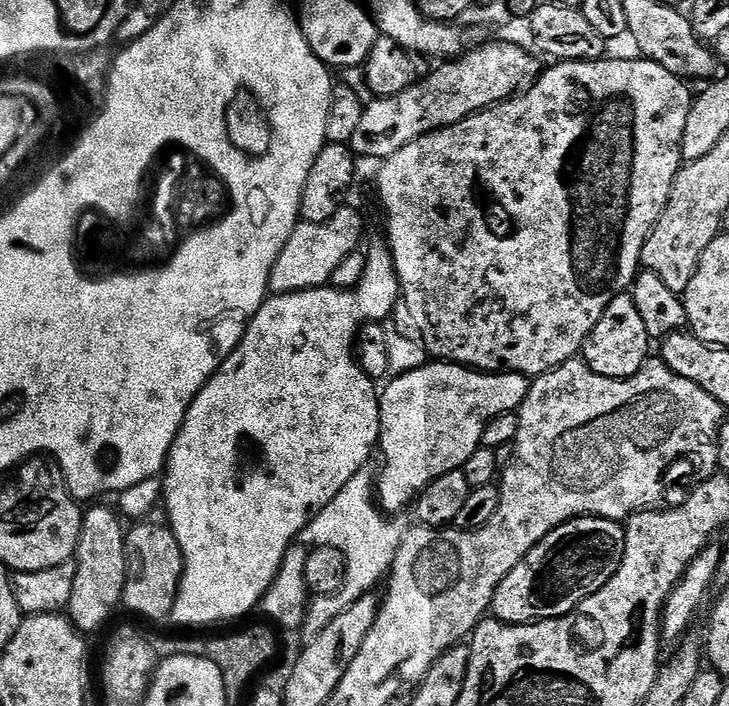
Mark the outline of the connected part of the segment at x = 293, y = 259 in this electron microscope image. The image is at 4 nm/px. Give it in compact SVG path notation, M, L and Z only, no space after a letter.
M349 206L340 207L332 218L321 224L297 223L294 234L290 234L290 242L282 246L282 254L278 254L278 262L274 262L270 270L269 293L301 292L307 288L325 287L331 281L338 262L361 247L360 239L363 236L364 220L358 209Z

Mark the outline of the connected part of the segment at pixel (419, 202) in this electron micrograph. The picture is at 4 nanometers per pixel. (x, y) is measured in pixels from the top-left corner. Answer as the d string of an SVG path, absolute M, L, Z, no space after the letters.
M643 58L635 59L561 60L553 63L551 65L553 68L548 68L545 72L543 69L527 87L517 92L515 96L510 96L507 100L500 101L500 103L493 105L492 108L483 108L480 112L473 113L472 116L468 116L457 124L451 124L445 128L428 132L422 138L418 138L414 142L402 146L402 150L398 150L393 156L384 157L382 163L379 165L379 168L381 167L380 173L376 176L376 192L380 195L380 204L384 207L385 218L388 219L388 237L386 237L386 243L392 252L394 266L398 274L402 308L404 304L409 318L416 323L417 330L421 332L419 335L422 337L424 347L428 350L429 357L435 358L440 362L462 364L481 372L495 373L499 366L501 369L510 372L520 372L523 376L529 378L541 376L558 366L562 366L568 360L577 359L583 353L584 344L590 338L594 326L598 326L602 314L606 314L606 306L610 306L610 302L614 302L616 296L627 293L631 289L642 268L640 263L642 246L646 246L646 238L654 230L658 218L666 210L666 202L670 198L672 183L676 175L680 173L682 167L682 157L680 155L682 134L686 130L686 118L690 118L690 110L692 109L692 101L694 99L694 92L688 89L691 87L681 77L670 74L670 70L666 70L666 66L658 66L658 62L654 62L653 60L645 60Z

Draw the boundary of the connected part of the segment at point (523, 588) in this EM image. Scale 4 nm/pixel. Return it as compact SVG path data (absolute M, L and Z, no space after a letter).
M577 516L574 520L568 520L562 526L558 526L498 586L498 590L492 599L490 609L495 619L501 620L503 624L532 624L535 620L553 620L559 616L570 614L590 594L602 590L610 578L622 566L622 558L626 550L626 538L624 537L624 524L618 520L607 520L601 516Z

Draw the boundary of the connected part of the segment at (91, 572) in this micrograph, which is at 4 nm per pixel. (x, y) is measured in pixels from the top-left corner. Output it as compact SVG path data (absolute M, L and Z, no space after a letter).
M92 506L84 512L84 521L82 522L82 530L80 531L80 544L76 547L76 554L74 557L74 563L76 565L76 573L74 574L74 591L70 593L70 602L68 603L66 609L66 615L69 620L71 620L73 626L78 629L81 633L89 634L88 632L96 632L108 619L112 616L112 611L117 607L121 607L122 601L124 599L124 587L126 586L126 542L124 537L126 535L126 524L122 519L122 516L115 507L111 508L96 508L100 506Z

